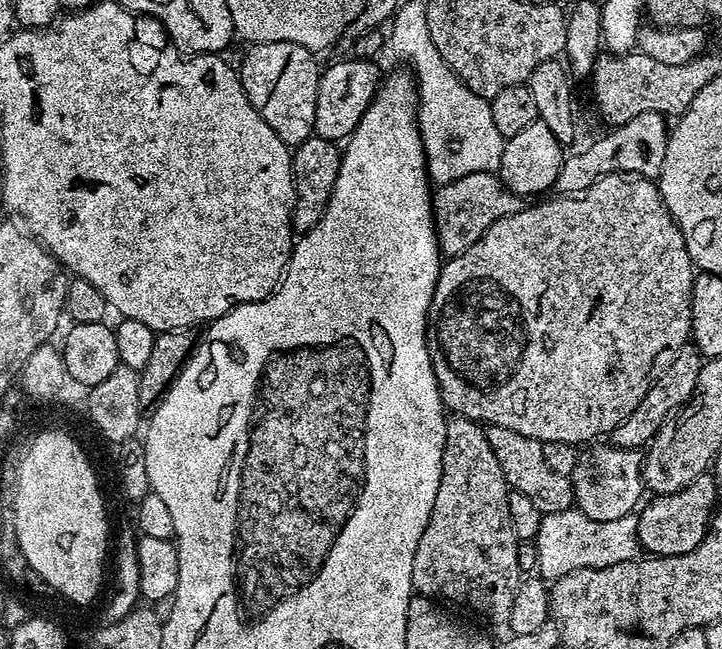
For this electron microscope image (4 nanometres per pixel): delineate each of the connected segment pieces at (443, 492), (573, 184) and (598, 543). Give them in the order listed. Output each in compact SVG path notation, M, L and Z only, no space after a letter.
M455 414L447 417L446 442L442 450L442 470L440 471L440 481L438 482L438 494L434 494L434 502L430 510L430 518L426 522L426 530L422 530L422 538L418 538L418 546L414 550L414 562L412 563L412 591L415 595L425 596L427 600L443 602L453 609L461 608L464 612L469 612L472 616L477 616L480 620L485 620L488 624L507 625L510 618L510 602L514 602L514 590L521 579L520 560L516 557L516 547L518 541L514 534L514 526L510 526L510 506L508 505L508 493L510 491L506 478L502 474L502 466L498 466L498 458L494 458L494 450L490 450L488 433L483 423L471 420L465 416Z
M658 112L638 114L630 118L630 122L615 125L601 140L594 141L589 148L584 148L573 156L572 153L565 155L562 170L558 170L555 191L566 196L575 196L585 192L598 178L613 174L659 177L662 162L666 158L669 131L669 121Z
M575 507L558 514L544 514L534 541L536 564L541 580L551 582L583 568L605 568L618 562L637 559L641 551L636 516L614 518L614 522L594 522Z

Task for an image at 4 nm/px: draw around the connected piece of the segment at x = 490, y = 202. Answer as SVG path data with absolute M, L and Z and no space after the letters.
M491 172L468 174L466 178L439 185L432 197L432 216L436 220L436 241L440 243L441 253L448 258L462 254L467 248L474 246L474 242L478 242L478 238L482 238L482 234L486 234L486 230L490 230L490 226L494 226L494 222L498 222L498 218L506 218L510 214L522 210L525 206L525 201L513 194L500 181L499 175Z

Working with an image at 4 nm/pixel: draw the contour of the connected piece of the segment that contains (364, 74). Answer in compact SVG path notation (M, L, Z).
M347 58L337 64L325 67L320 73L318 82L318 102L314 106L315 135L337 142L347 141L358 126L362 114L370 106L370 102L380 89L382 71L372 60Z

